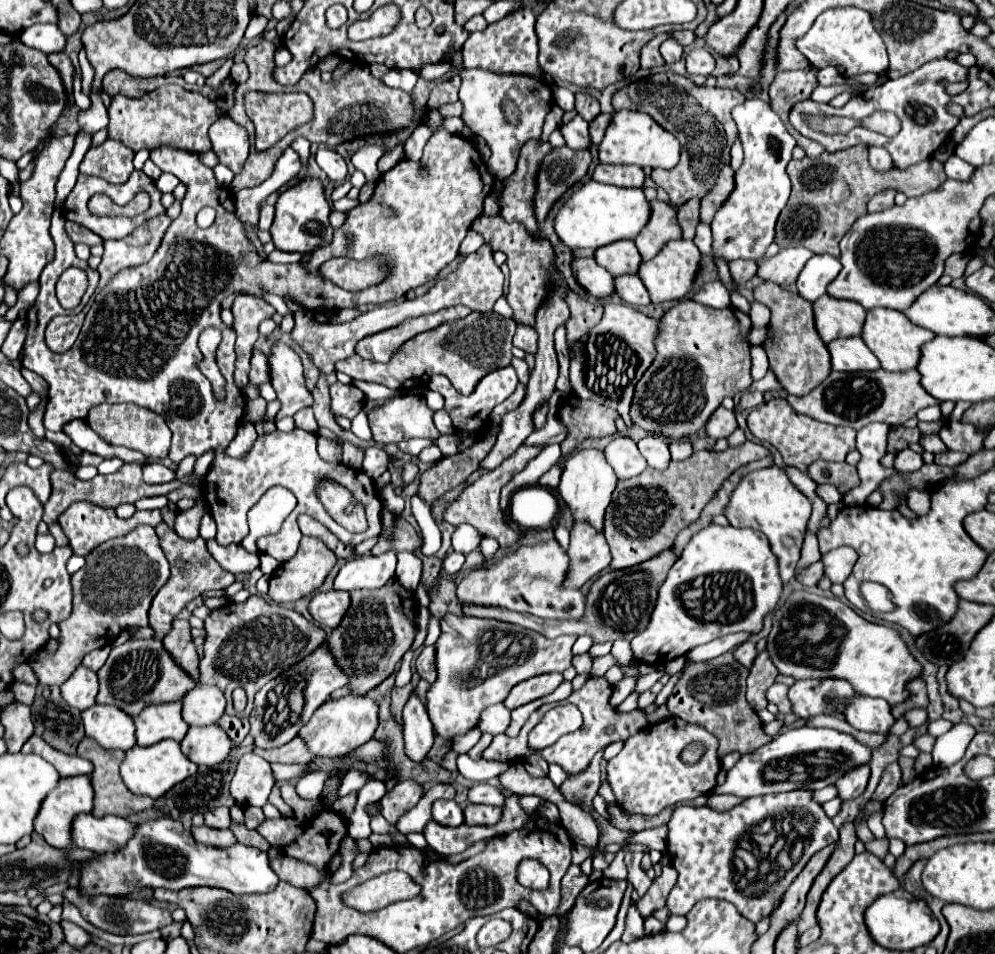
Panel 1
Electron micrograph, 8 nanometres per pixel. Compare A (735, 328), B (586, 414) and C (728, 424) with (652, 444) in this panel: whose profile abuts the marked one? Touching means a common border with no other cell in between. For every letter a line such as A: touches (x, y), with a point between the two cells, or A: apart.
A: touches (658, 434)
B: apart
C: apart

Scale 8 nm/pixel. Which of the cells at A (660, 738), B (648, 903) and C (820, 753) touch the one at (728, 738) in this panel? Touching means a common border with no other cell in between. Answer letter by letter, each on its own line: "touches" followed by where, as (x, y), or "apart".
A: touches (703, 727)
B: apart
C: touches (758, 747)

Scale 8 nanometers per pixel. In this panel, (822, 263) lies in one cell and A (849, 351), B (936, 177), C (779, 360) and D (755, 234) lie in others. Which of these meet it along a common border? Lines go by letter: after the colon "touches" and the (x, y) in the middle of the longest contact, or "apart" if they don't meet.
A: apart
B: touches (826, 254)
C: touches (804, 298)
D: apart

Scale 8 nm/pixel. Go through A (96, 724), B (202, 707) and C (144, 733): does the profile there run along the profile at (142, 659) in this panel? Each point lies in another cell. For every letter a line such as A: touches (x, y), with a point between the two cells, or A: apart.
A: touches (115, 707)
B: touches (187, 690)
C: touches (156, 703)

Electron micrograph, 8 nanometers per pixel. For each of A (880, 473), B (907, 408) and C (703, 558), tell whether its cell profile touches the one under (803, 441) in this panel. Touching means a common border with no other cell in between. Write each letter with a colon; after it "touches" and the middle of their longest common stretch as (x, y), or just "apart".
A: touches (854, 439)
B: touches (817, 419)
C: apart

